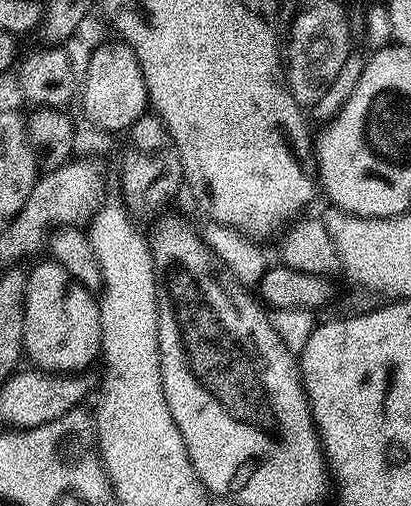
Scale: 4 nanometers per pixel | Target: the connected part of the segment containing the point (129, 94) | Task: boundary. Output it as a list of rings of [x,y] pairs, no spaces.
[[[105,41],[93,48],[86,70],[80,79],[80,103],[87,115],[89,126],[99,127],[101,131],[125,133],[142,115],[147,114],[148,100],[144,73],[140,73],[140,61],[127,43]]]

